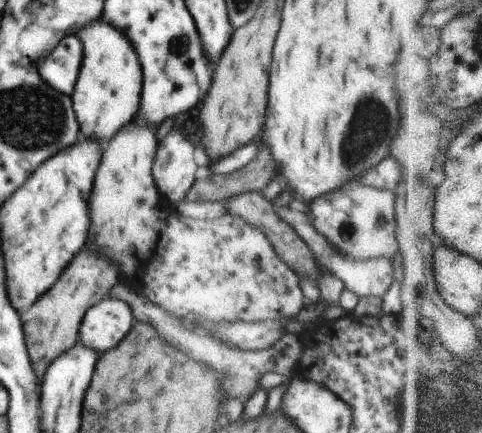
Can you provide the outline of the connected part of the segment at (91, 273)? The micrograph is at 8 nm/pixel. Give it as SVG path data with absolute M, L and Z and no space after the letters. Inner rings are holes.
M86 245L73 257L71 264L60 274L54 287L36 301L36 305L20 313L24 339L26 339L26 345L30 345L28 355L32 357L38 383L42 383L48 363L52 363L58 355L77 345L79 327L84 314L94 304L100 303L104 298L108 299L112 287L119 281L117 268L89 247L90 245ZM28 333L30 333L30 343L28 343Z

